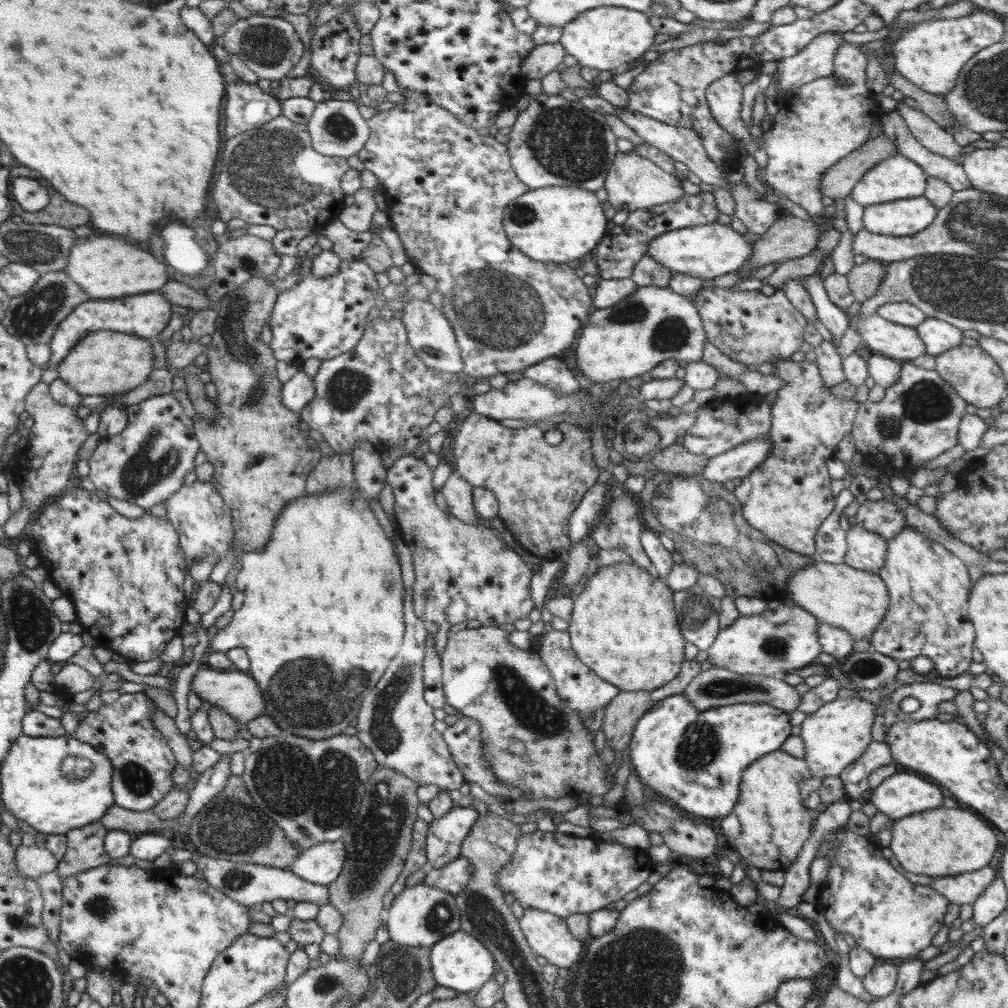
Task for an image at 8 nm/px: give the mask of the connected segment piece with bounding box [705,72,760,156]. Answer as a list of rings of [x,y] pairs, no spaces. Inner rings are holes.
[[[726,73],[705,88],[705,99],[716,123],[734,135],[734,139],[746,149],[748,156],[754,156],[760,144],[754,140],[749,127],[741,120],[742,90],[744,87],[738,81],[736,73]]]

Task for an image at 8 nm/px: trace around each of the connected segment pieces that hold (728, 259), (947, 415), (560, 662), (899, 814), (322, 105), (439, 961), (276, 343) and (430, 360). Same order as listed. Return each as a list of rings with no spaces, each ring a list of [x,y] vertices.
[[[714,222],[714,224],[700,224],[656,235],[648,242],[645,256],[654,258],[670,272],[696,276],[700,280],[710,280],[740,269],[748,257],[751,257],[751,243],[748,237],[735,231],[732,226]]]
[[[902,361],[901,365],[900,378],[896,384],[885,389],[885,396],[880,402],[870,402],[868,399],[859,402],[850,432],[854,445],[865,462],[870,462],[876,472],[890,478],[900,475],[904,466],[908,466],[908,464],[920,468],[928,460],[933,460],[936,456],[947,452],[948,449],[955,448],[958,445],[960,420],[964,418],[964,414],[967,414],[966,406],[968,406],[968,403],[936,370],[918,368],[910,361]]]
[[[552,629],[544,633],[542,640],[535,640],[532,644],[533,651],[540,656],[540,660],[546,664],[546,668],[550,670],[550,676],[554,680],[556,686],[556,694],[562,702],[566,702],[582,720],[584,725],[588,725],[586,718],[590,714],[594,714],[598,708],[604,708],[614,700],[615,696],[619,694],[619,688],[612,686],[606,680],[602,680],[598,674],[590,670],[584,664],[571,647],[570,635],[568,631],[558,631]]]
[[[892,774],[882,781],[866,798],[882,814],[898,820],[930,809],[945,806],[946,790],[915,774]]]
[[[327,98],[316,104],[313,116],[306,124],[311,136],[311,144],[316,152],[326,157],[347,159],[358,154],[370,136],[367,120],[364,119],[357,104],[353,101],[338,101]]]
[[[462,929],[436,942],[430,950],[431,972],[435,984],[455,990],[457,993],[477,992],[499,970],[488,948]]]
[[[341,260],[338,271],[330,277],[318,277],[318,275],[302,277],[300,283],[278,293],[271,315],[267,319],[272,331],[272,340],[269,345],[273,349],[274,357],[277,361],[300,363],[311,357],[325,361],[351,351],[369,323],[368,312],[380,305],[379,292],[376,273],[362,260]]]
[[[414,298],[396,315],[404,321],[407,339],[412,345],[412,349],[428,367],[444,372],[458,373],[463,371],[464,363],[454,330],[440,308],[432,304],[429,299]]]

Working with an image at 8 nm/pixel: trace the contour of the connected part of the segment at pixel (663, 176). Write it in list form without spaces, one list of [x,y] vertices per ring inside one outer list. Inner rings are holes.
[[[632,150],[616,154],[612,166],[608,168],[603,187],[608,193],[607,201],[616,210],[626,210],[626,212],[630,213],[634,212],[634,210],[648,209],[672,202],[672,200],[678,200],[678,198],[682,198],[682,194],[685,194],[682,185],[675,176],[664,172],[662,168],[652,164],[651,160],[638,156]]]

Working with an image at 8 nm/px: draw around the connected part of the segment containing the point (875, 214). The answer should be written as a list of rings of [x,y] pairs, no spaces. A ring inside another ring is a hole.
[[[923,196],[898,199],[865,206],[862,224],[868,232],[910,236],[928,227],[936,213],[936,206]]]

